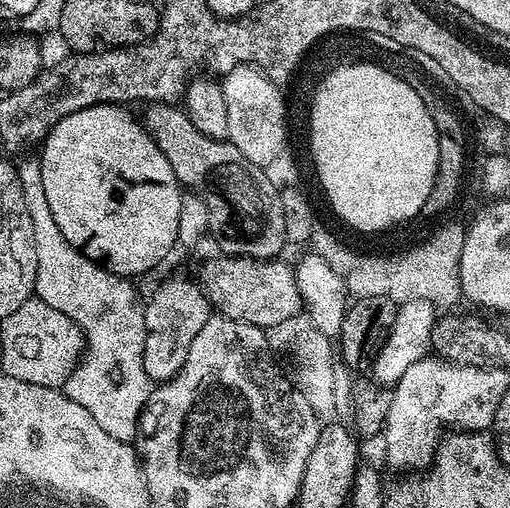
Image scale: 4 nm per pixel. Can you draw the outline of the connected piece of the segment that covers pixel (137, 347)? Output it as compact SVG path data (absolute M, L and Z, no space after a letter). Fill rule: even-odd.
M33 157L33 159L25 159L22 163L19 163L17 176L23 185L23 193L27 201L27 213L31 213L33 232L35 233L35 261L37 262L37 268L35 269L35 285L33 289L36 298L42 299L47 305L51 305L51 309L59 309L63 313L67 313L67 317L71 317L71 321L75 321L75 325L79 325L81 334L85 337L87 350L84 352L81 362L78 363L76 369L71 373L71 377L67 377L67 381L63 384L65 395L71 397L71 401L83 405L83 409L87 409L87 413L91 413L91 417L95 417L95 425L99 425L99 429L103 429L103 433L111 433L111 437L115 437L124 443L133 443L139 435L141 412L145 410L145 404L148 403L151 394L151 380L141 360L141 354L145 348L145 303L143 302L143 295L141 299L140 293L129 284L132 282L126 276L116 275L108 271L105 267L93 263L81 251L76 251L67 241L67 237L63 237L63 233L59 233L59 225L55 225L55 217L51 217L51 209L47 209L47 197L43 193L43 169L41 168L40 158Z

